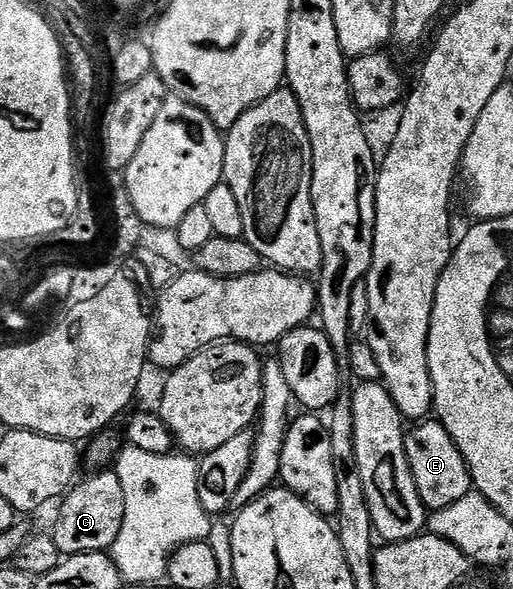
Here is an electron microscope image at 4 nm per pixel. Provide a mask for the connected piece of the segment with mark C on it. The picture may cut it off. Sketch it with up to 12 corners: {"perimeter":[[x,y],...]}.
{"perimeter":[[114,470],[84,475],[49,534],[60,557],[107,552],[125,494]]}

